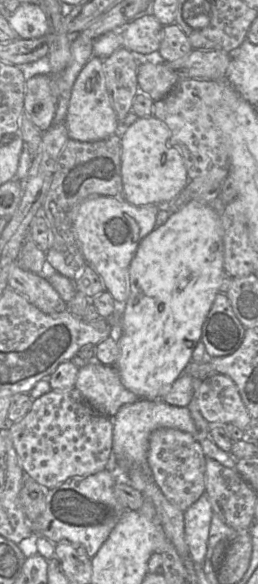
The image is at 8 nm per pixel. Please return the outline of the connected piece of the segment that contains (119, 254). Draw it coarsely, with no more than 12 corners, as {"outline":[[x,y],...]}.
{"outline":[[91,196],[72,222],[87,265],[126,302],[158,207]]}

